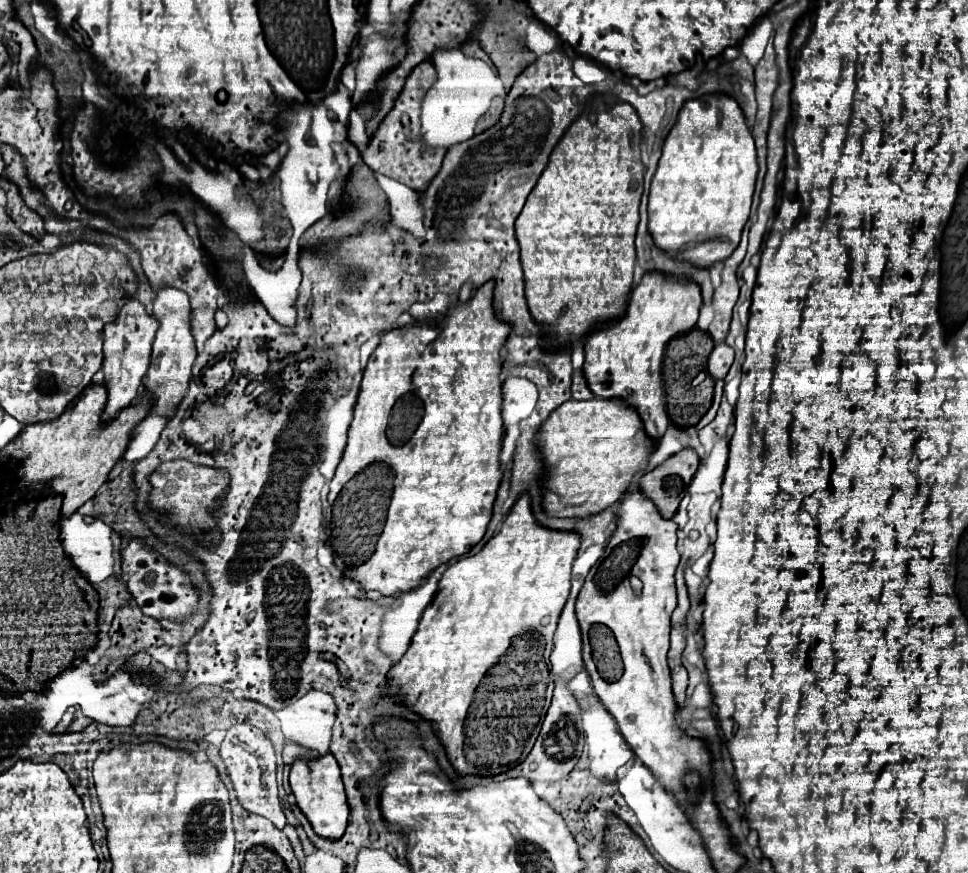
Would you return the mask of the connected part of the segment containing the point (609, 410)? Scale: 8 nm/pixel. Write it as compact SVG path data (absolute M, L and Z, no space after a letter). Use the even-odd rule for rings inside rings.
M568 400L542 424L540 452L548 468L544 508L554 516L590 516L620 500L634 480L646 472L656 442L640 428L640 416L624 400Z

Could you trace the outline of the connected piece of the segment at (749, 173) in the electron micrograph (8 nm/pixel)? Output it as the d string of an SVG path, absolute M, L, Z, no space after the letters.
M722 92L686 100L678 112L674 128L664 140L662 158L650 184L648 230L656 246L698 266L712 266L714 262L728 258L738 246L742 228L750 216L756 174L758 164L754 138L738 102Z

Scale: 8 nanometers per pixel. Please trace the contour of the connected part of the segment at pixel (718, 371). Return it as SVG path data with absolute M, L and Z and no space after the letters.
M718 344L708 358L708 372L714 380L722 380L734 362L734 350L728 344Z

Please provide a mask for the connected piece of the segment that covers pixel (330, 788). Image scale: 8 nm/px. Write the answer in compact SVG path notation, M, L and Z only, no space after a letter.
M332 752L320 756L320 758L298 758L290 768L290 788L296 796L296 804L310 820L314 832L324 838L338 838L346 830L348 824L348 804L344 794L344 784L340 778L340 766Z

